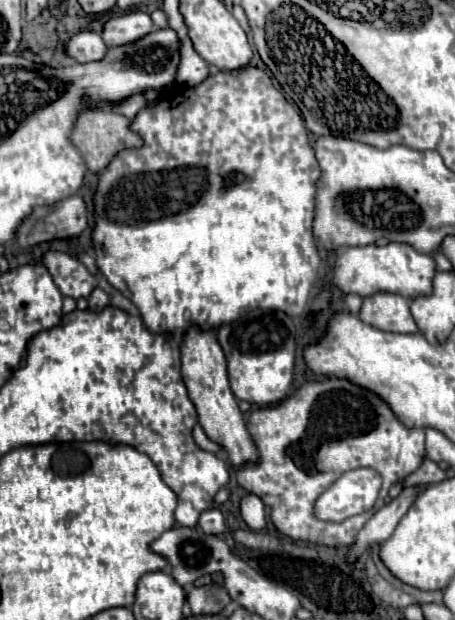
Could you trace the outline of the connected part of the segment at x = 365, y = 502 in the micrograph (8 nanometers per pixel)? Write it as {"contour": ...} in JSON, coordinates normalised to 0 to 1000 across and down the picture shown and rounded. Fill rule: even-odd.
{"contour":[[[782,755],[752,765],[695,810],[695,832],[747,842],[756,835],[818,823],[840,771],[818,755]]]}

